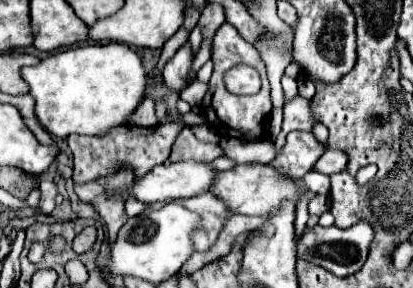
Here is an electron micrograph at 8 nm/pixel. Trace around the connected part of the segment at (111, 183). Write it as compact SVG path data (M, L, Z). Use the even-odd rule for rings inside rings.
M121 169L115 175L109 175L105 179L97 179L87 185L75 185L77 197L83 203L93 205L93 209L107 223L107 233L109 233L111 245L115 243L119 229L129 219L125 213L125 199L129 195L131 185L133 185L131 169Z

